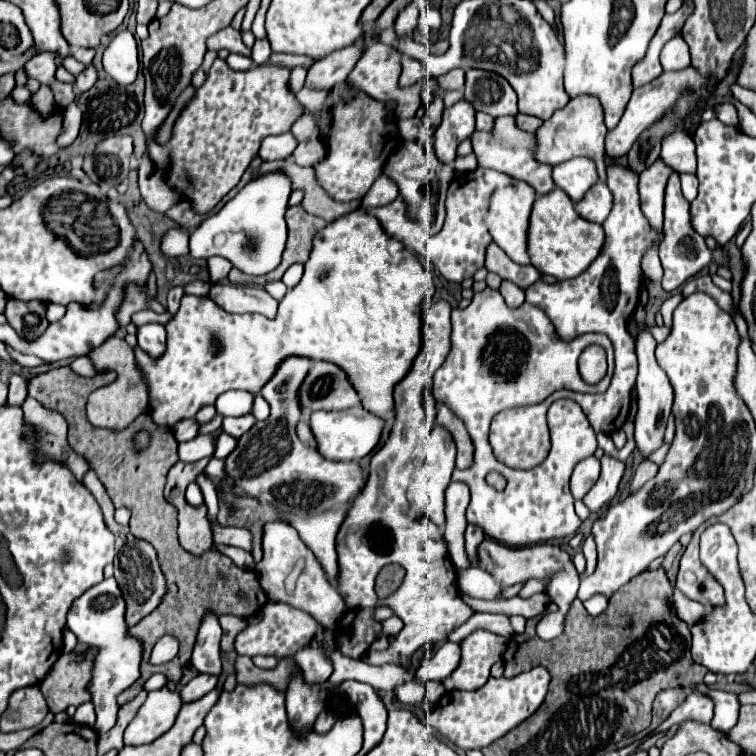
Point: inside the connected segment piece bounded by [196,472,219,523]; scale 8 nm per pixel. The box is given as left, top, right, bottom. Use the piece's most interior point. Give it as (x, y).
(206, 485)

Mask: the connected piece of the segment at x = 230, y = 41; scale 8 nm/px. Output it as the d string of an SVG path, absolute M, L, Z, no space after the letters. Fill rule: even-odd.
M225 27L219 33L215 33L213 37L209 37L207 41L207 49L219 51L219 49L227 49L231 53L239 53L245 57L251 57L251 49L245 47L245 43L241 41L241 33L235 31L233 27Z

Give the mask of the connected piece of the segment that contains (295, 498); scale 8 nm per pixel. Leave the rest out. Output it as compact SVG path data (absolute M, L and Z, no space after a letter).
M289 357L279 365L275 377L263 387L261 395L271 403L271 417L267 421L257 421L247 433L243 433L237 439L237 447L225 457L225 473L227 479L231 479L231 487L235 495L245 495L253 497L261 503L271 503L279 511L285 513L295 513L299 517L311 517L323 511L333 509L335 505L345 505L359 493L363 487L363 475L365 471L353 461L329 461L325 459L317 449L311 449L303 445L295 433L295 425L301 419L301 409L299 409L299 385L303 383L303 375L307 375L307 369L311 367L311 361L305 357Z

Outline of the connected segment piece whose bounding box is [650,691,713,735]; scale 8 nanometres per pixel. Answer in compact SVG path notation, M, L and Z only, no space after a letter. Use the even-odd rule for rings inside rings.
M691 693L679 707L675 707L671 711L671 715L655 729L650 735L659 733L659 731L667 731L673 725L679 725L679 721L685 721L687 717L695 719L695 721L703 721L709 723L713 719L713 699L705 693Z

